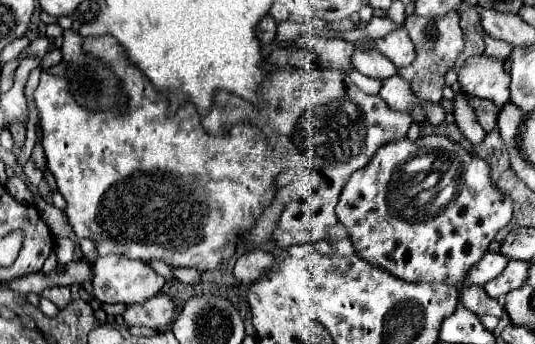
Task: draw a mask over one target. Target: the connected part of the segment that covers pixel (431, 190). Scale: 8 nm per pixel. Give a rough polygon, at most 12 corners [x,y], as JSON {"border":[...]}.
{"border":[[446,136],[390,142],[344,186],[354,248],[458,284],[512,202]]}

